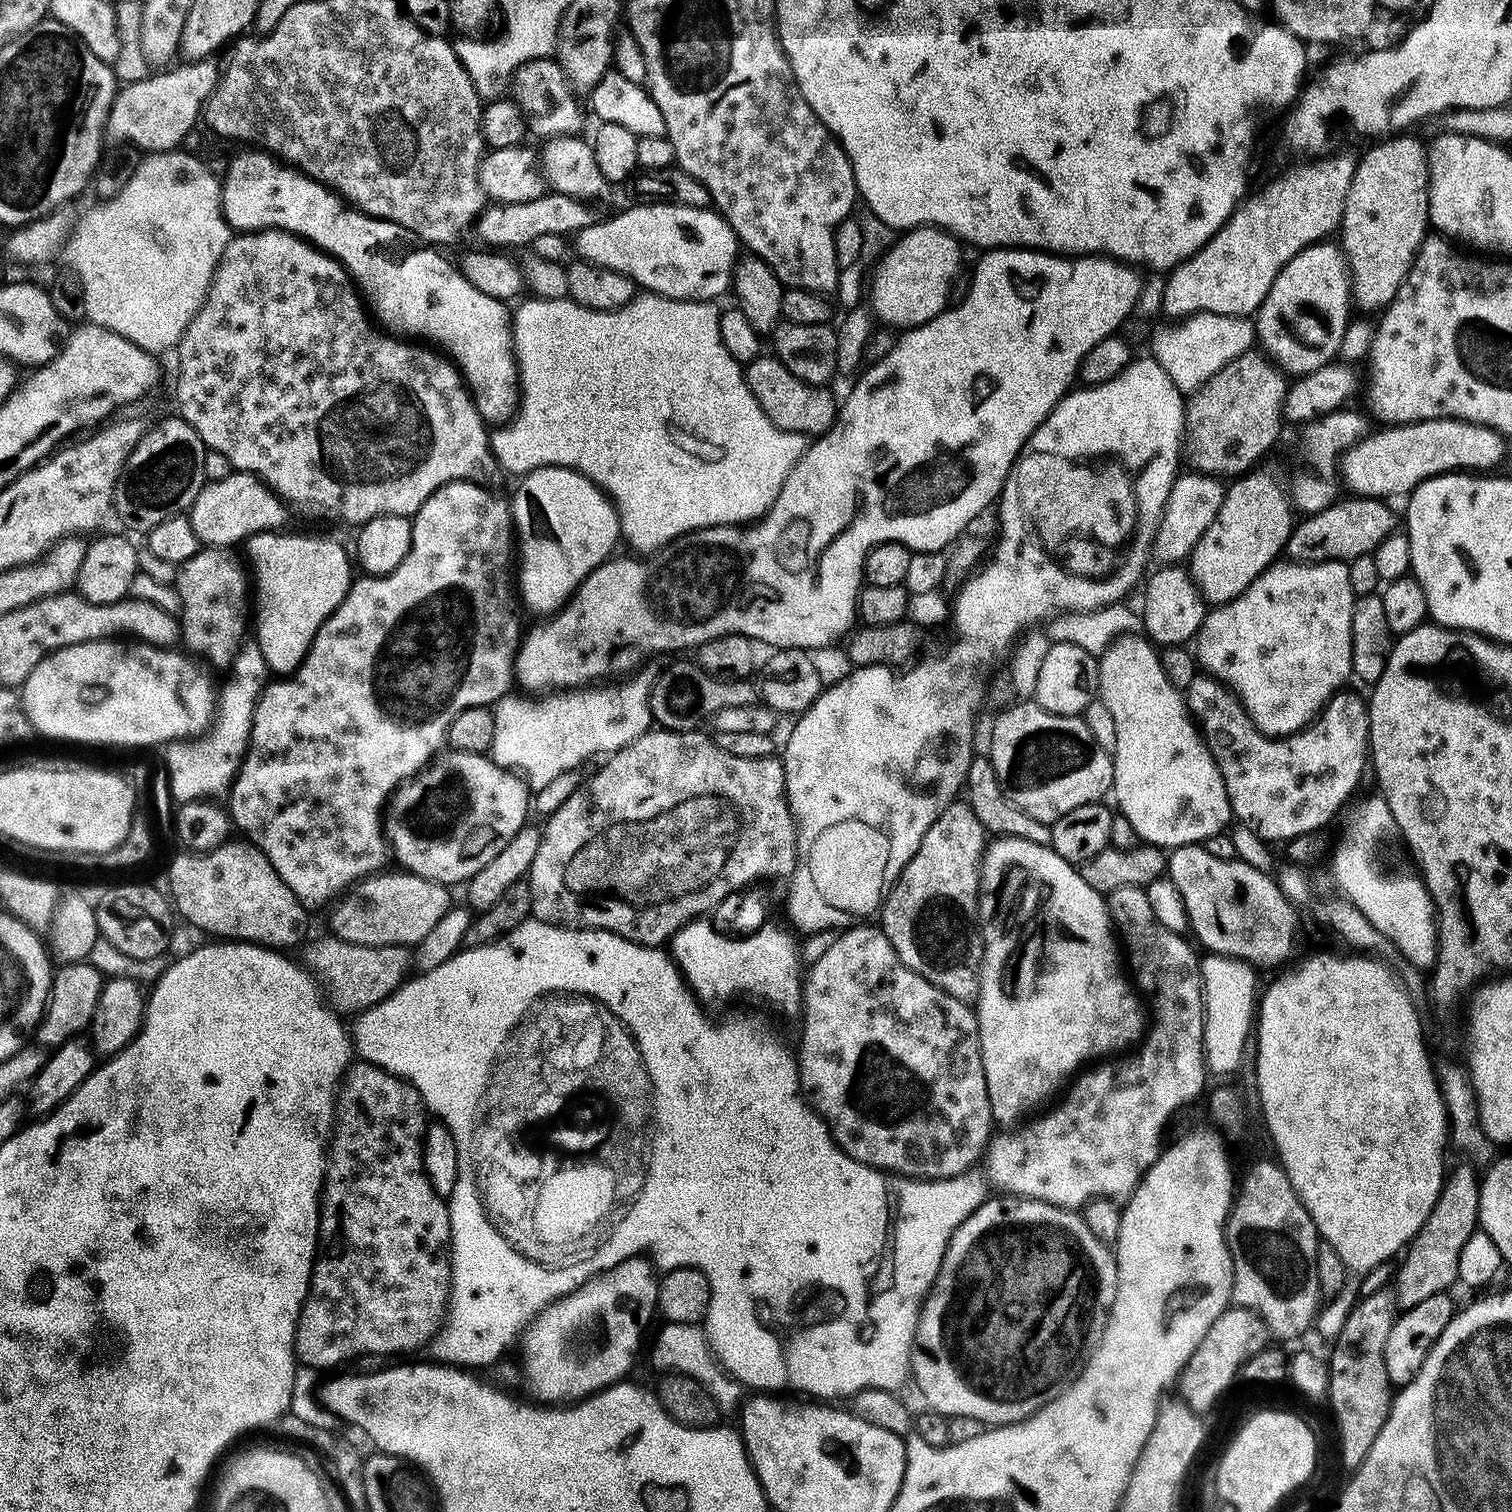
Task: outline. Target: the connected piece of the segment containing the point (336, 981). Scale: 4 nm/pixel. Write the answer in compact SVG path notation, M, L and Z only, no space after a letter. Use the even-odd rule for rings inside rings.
M325 934L321 940L311 940L309 939L303 945L303 948L305 948L302 963L316 977L327 1003L337 1013L345 1014L344 1012L352 1012L351 1014L359 1014L365 1012L370 1006L385 1000L395 988L400 987L404 983L409 975L410 952L405 946L362 946L354 942L339 940L339 938L331 934Z

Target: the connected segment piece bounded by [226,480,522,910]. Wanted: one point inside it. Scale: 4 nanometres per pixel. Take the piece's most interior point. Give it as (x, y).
(372, 703)

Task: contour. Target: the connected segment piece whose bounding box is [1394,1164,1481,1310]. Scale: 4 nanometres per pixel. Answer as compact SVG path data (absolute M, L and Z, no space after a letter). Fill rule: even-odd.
M1460 1164L1447 1173L1444 1189L1440 1191L1438 1202L1418 1230L1412 1243L1403 1253L1400 1268L1394 1272L1394 1295L1401 1309L1407 1310L1426 1302L1431 1296L1439 1296L1449 1291L1451 1284L1457 1283L1458 1254L1466 1246L1466 1238L1477 1231L1480 1215L1481 1177L1468 1164Z

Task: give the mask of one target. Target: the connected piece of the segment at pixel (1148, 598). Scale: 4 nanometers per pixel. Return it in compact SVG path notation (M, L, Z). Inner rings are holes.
M1160 566L1157 569L1157 572L1149 571L1142 584L1144 605L1139 606L1138 613L1143 620L1143 635L1156 646L1169 648L1175 644L1187 645L1195 641L1200 633L1202 622L1210 611L1209 605L1187 567Z

